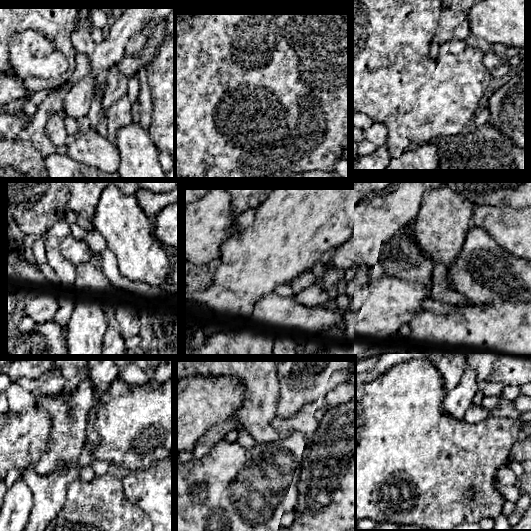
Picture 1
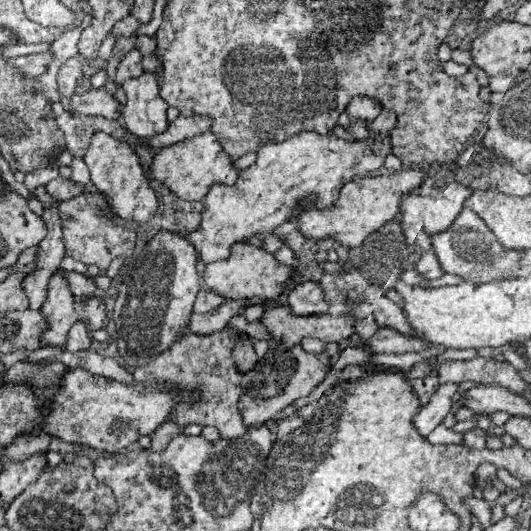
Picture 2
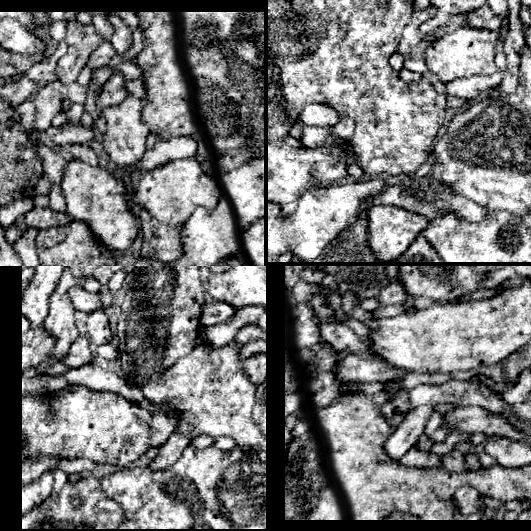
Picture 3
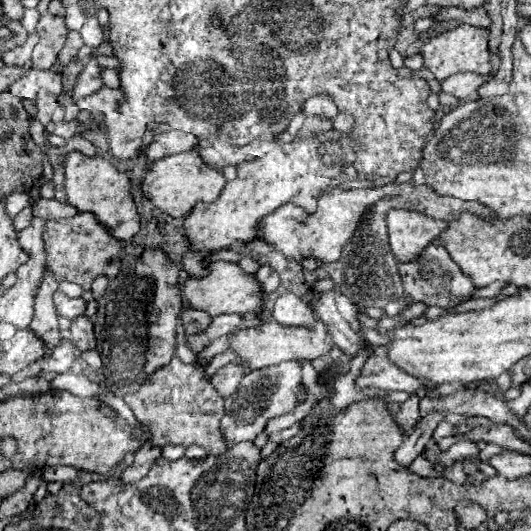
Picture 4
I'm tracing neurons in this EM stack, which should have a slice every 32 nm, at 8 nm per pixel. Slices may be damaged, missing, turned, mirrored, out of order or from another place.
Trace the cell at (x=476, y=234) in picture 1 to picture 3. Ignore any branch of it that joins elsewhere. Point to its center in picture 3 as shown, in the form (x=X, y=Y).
(x=436, y=270)

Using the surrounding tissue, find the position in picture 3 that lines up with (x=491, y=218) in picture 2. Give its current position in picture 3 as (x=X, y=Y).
(x=445, y=248)

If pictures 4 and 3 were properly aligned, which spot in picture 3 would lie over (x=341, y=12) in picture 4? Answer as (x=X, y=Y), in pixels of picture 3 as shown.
(x=339, y=15)

